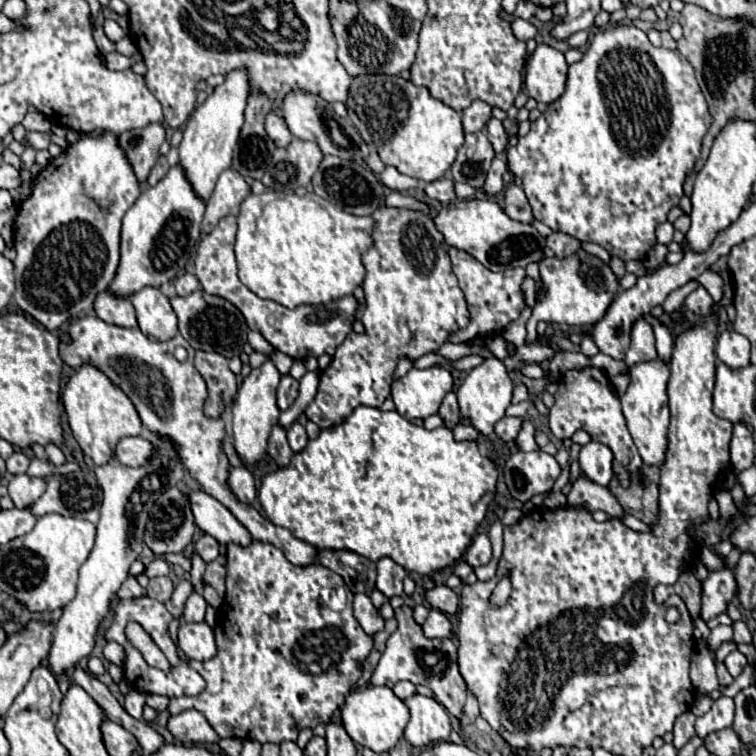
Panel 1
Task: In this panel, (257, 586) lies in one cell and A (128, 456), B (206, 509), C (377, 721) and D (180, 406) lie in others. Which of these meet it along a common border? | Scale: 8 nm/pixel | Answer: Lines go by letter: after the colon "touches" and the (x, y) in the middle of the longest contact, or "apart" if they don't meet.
A: apart
B: touches (239, 544)
C: touches (345, 699)
D: touches (283, 553)

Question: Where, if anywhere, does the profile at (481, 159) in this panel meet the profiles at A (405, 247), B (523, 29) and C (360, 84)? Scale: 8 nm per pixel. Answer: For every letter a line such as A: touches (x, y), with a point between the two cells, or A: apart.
A: apart
B: apart
C: touches (456, 154)

